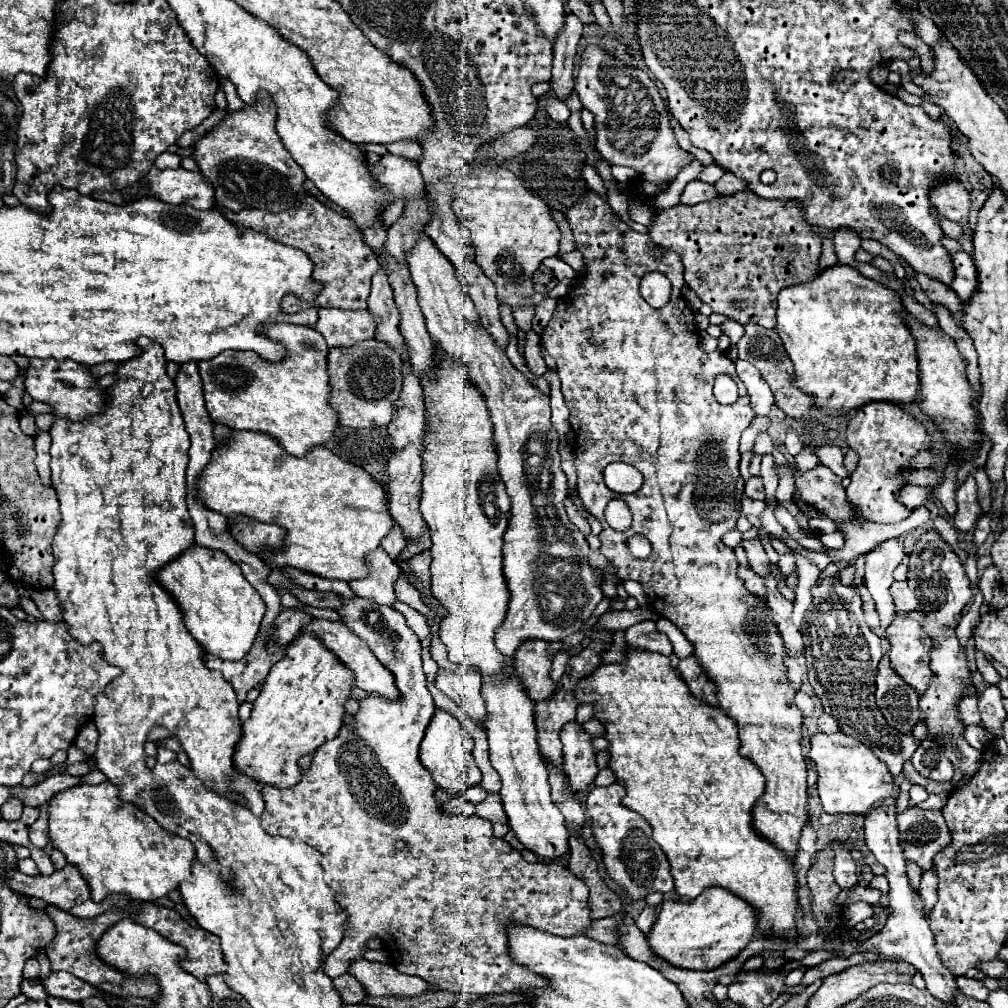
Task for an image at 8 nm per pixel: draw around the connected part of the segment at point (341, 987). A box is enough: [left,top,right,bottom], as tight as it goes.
[332,974,366,1004]

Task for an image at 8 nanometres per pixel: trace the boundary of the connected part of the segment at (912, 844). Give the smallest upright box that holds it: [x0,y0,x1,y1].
[896,808,950,872]

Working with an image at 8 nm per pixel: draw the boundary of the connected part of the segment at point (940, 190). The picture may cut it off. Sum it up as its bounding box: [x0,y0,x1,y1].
[930,180,970,222]

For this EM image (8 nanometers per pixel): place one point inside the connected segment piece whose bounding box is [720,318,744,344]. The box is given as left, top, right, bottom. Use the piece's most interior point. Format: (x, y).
(729, 327)

